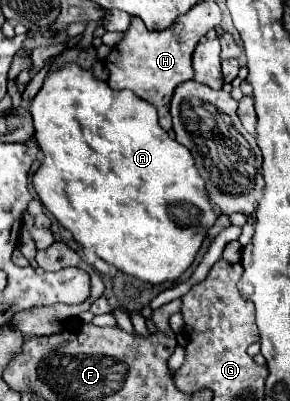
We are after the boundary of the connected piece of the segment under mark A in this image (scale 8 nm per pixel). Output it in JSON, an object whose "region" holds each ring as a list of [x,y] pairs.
{"region":[[[72,63],[70,67],[64,67],[60,71],[54,71],[46,77],[42,89],[38,91],[38,95],[32,99],[30,105],[30,113],[34,117],[34,129],[36,129],[36,139],[40,143],[40,149],[44,151],[44,163],[40,165],[40,169],[34,175],[34,189],[40,197],[40,201],[44,203],[44,207],[58,219],[58,223],[66,229],[72,231],[74,241],[78,241],[78,245],[94,249],[98,253],[100,259],[104,259],[108,265],[114,265],[116,269],[124,271],[126,275],[138,277],[140,281],[158,285],[164,281],[176,281],[194,261],[202,241],[208,235],[208,229],[214,225],[216,221],[216,213],[212,209],[206,185],[194,165],[192,153],[180,145],[176,139],[172,139],[160,125],[158,125],[158,115],[154,111],[154,107],[150,107],[150,103],[146,103],[144,99],[138,99],[138,95],[134,95],[132,91],[124,89],[118,91],[118,97],[114,93],[114,89],[108,87],[108,83],[98,81],[90,71],[80,69],[76,63]]]}

